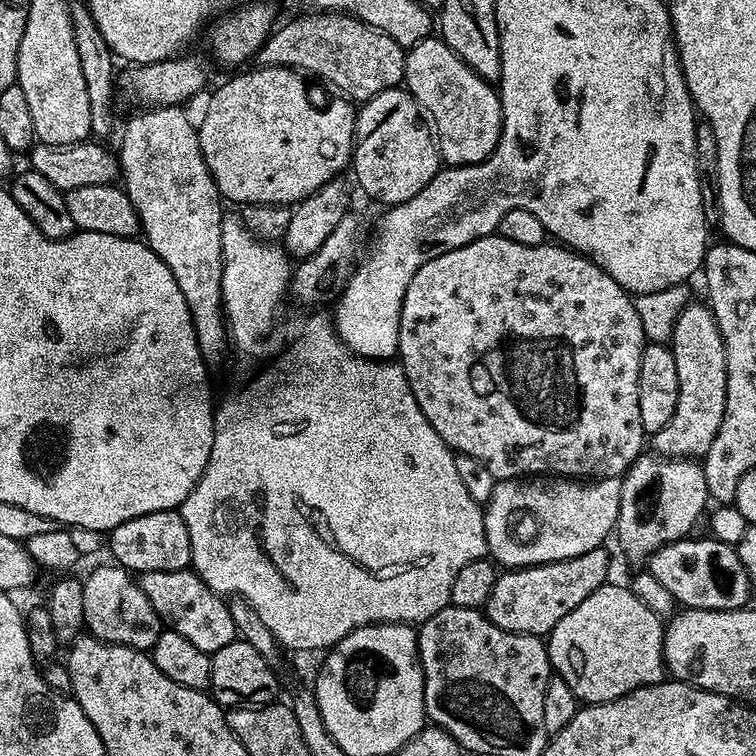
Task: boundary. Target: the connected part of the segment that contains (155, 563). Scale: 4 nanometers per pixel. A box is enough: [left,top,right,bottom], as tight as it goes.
[106,511,192,574]

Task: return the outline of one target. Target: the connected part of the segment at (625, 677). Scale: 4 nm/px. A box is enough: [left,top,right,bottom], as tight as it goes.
[546,582,666,704]

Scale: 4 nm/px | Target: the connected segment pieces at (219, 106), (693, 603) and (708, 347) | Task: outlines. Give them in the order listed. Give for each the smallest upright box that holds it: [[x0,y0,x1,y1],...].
[[198,66,356,206],[647,538,754,611],[650,303,728,459]]

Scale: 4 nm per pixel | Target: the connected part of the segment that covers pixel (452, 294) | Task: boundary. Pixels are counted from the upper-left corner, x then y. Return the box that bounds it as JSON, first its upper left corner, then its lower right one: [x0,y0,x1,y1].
[398,234,646,482]

